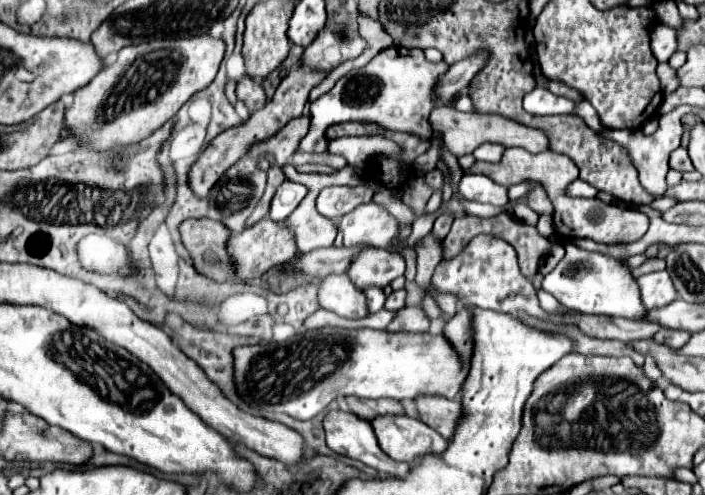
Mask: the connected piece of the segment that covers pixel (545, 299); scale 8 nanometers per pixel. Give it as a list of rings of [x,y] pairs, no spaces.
[[[543,289],[537,293],[537,297],[539,297],[539,305],[543,305],[545,311],[549,311],[549,313],[555,313],[555,311],[557,311],[557,313],[563,315],[563,313],[569,311],[569,309],[565,309],[563,305],[559,305],[559,301],[557,301],[553,295],[549,295],[547,291],[543,291]]]

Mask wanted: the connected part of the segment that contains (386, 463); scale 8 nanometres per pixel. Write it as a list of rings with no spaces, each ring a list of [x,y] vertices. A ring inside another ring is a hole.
[[[329,411],[325,415],[323,425],[325,425],[325,433],[327,433],[327,445],[335,453],[351,457],[351,459],[357,459],[357,461],[361,461],[361,463],[377,469],[379,473],[387,473],[387,475],[393,475],[393,477],[405,477],[405,475],[409,475],[409,471],[411,471],[409,463],[393,461],[391,457],[387,457],[381,451],[381,447],[379,447],[379,443],[375,439],[375,433],[373,433],[373,427],[371,427],[369,421],[359,419],[357,415],[347,413],[347,411]]]

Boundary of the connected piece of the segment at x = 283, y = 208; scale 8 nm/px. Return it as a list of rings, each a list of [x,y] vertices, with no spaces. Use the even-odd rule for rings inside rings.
[[[285,179],[285,181],[279,185],[279,189],[277,189],[277,193],[275,193],[273,201],[271,201],[269,219],[275,221],[275,223],[285,221],[285,219],[291,215],[291,211],[295,211],[295,207],[301,203],[301,199],[303,199],[305,195],[307,195],[307,189],[305,189],[303,185]]]

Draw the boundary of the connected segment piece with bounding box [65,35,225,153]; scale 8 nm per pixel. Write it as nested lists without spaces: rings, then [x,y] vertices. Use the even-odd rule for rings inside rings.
[[[209,35],[153,39],[123,47],[85,87],[71,95],[65,111],[67,135],[81,141],[85,149],[99,153],[145,139],[215,79],[223,55],[225,43]]]

